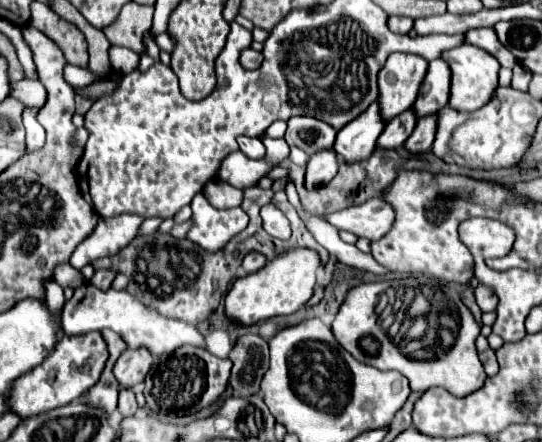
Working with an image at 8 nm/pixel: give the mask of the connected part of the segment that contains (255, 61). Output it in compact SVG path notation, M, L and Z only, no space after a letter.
M247 48L247 50L241 52L241 66L243 66L243 68L255 70L255 68L261 66L261 62L263 62L263 54L261 54L261 52L257 52L257 50L253 50L253 48Z

